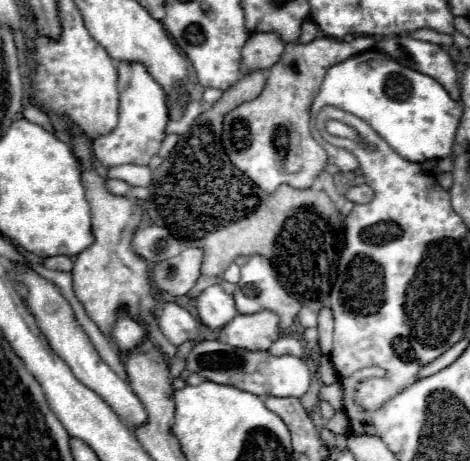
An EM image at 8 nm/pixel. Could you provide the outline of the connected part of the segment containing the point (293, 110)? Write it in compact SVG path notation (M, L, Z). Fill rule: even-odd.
M322 36L310 44L286 44L282 58L268 70L262 94L248 104L240 104L224 118L222 144L232 164L268 194L280 184L310 188L326 166L326 152L310 134L312 100L328 68L374 48L374 42L372 36L358 36L350 42Z

